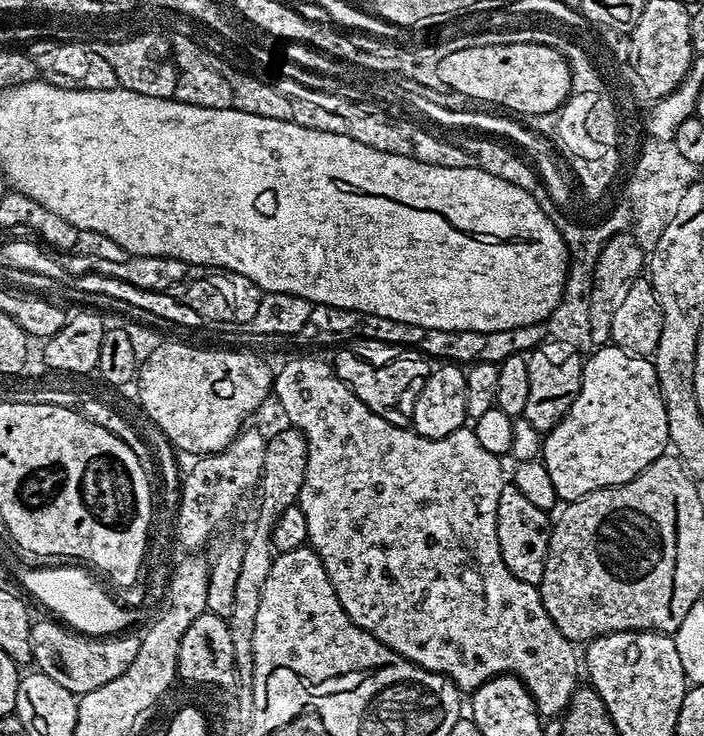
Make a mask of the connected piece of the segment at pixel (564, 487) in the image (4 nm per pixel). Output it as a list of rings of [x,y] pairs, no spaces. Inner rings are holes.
[[[597,347],[585,359],[582,386],[570,410],[566,410],[562,422],[551,428],[543,440],[542,459],[554,482],[557,501],[571,502],[599,488],[625,484],[630,478],[642,474],[650,462],[665,455],[670,448],[666,406],[662,402],[655,363],[646,356],[633,356],[625,348]]]

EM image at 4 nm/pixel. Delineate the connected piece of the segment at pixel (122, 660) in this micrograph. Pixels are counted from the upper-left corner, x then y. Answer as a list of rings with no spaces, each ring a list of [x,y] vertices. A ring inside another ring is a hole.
[[[44,618],[36,620],[32,625],[32,658],[35,667],[45,672],[54,682],[66,686],[66,690],[83,694],[90,690],[98,690],[98,686],[106,686],[106,682],[114,682],[130,662],[134,662],[138,654],[140,636],[129,634],[98,636],[83,635],[75,630],[69,630],[63,623],[55,619]]]

